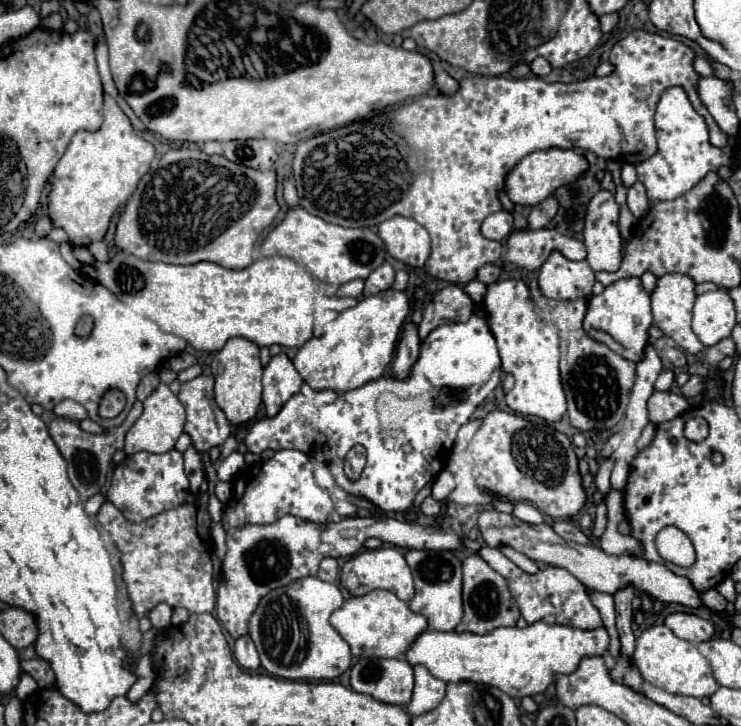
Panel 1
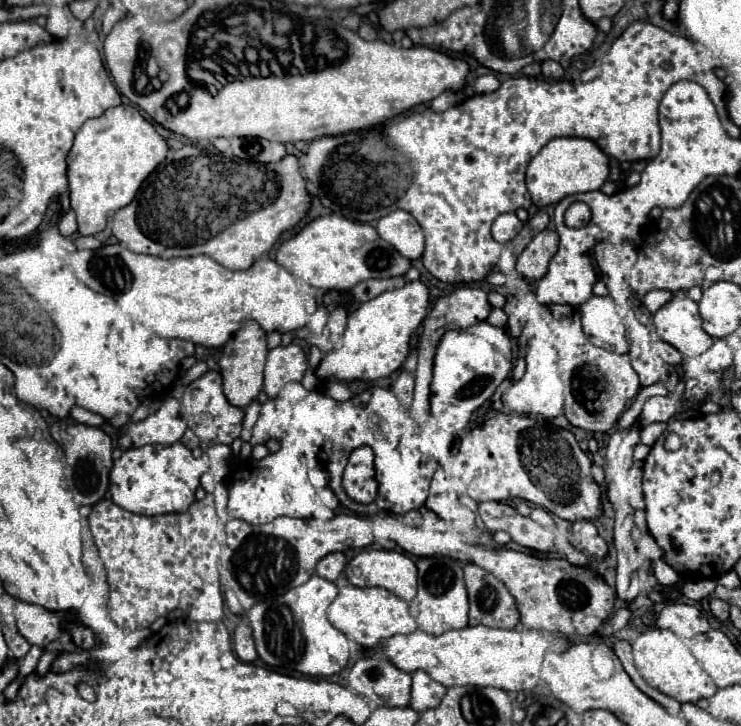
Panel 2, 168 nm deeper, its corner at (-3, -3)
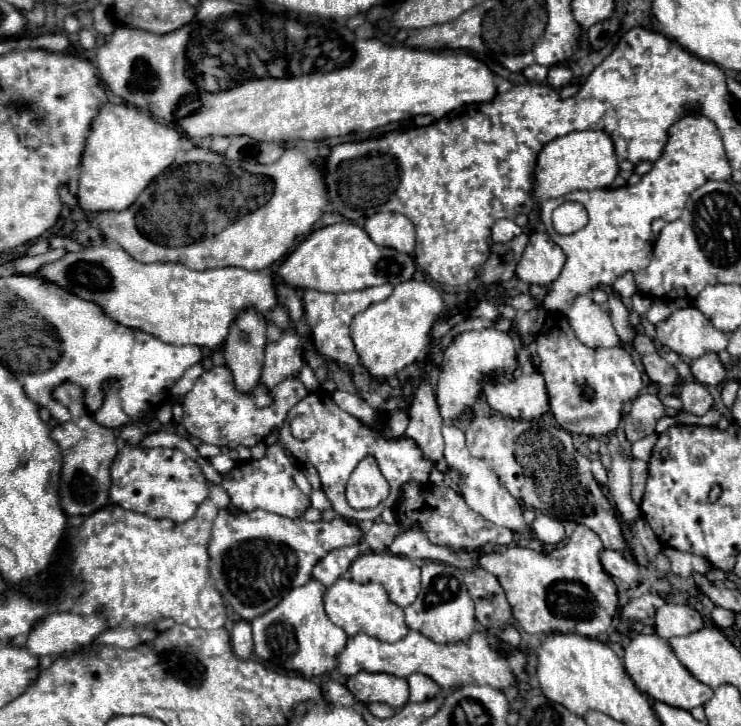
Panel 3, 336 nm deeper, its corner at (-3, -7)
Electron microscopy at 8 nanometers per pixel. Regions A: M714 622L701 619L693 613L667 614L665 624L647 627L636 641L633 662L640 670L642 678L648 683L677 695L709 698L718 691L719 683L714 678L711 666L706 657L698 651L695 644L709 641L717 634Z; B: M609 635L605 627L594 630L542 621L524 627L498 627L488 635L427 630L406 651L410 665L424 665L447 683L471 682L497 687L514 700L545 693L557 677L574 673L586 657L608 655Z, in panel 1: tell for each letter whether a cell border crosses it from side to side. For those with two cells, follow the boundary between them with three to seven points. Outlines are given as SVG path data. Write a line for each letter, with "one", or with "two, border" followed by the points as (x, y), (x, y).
A: two, border (664, 624), (677, 636), (694, 644)
B: one

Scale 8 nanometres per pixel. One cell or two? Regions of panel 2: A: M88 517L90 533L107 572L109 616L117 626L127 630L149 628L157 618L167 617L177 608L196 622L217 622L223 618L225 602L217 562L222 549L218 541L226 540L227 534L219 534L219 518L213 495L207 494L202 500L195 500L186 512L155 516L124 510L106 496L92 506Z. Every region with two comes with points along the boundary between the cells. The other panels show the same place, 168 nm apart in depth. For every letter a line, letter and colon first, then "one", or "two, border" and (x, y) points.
A: one

